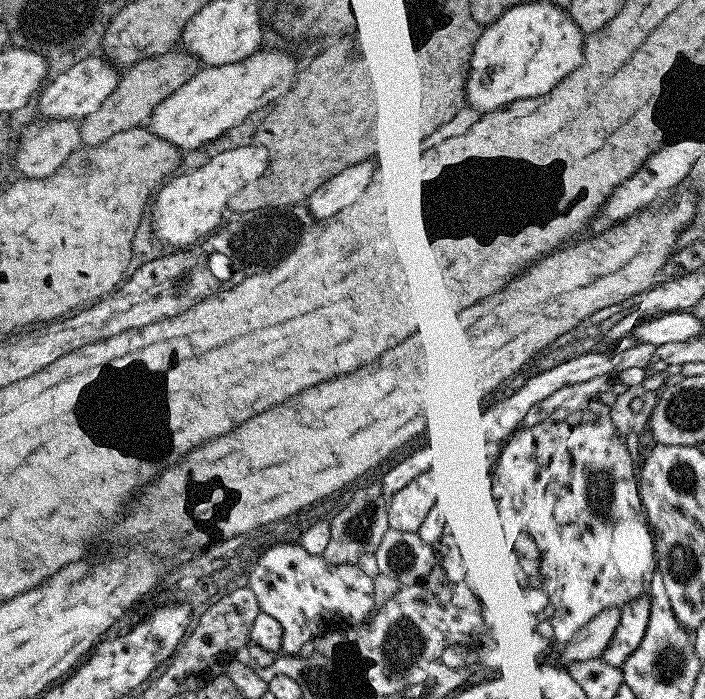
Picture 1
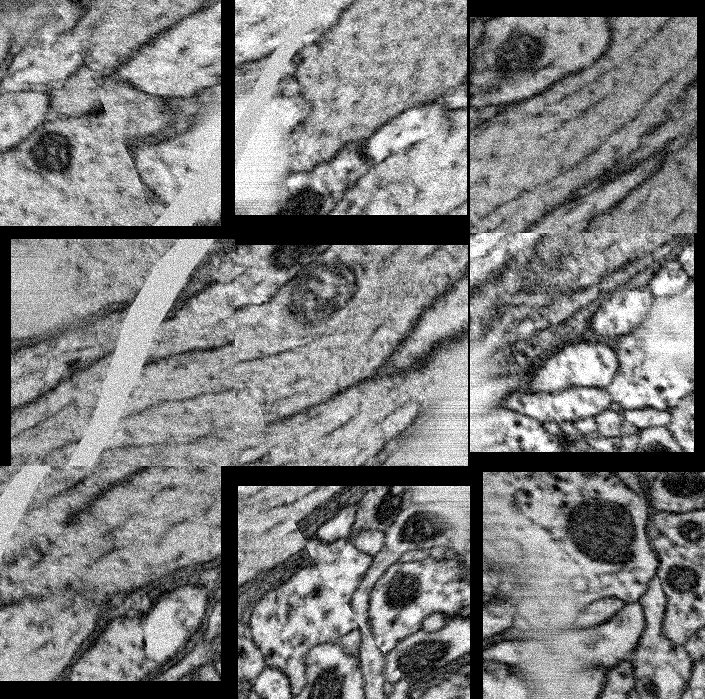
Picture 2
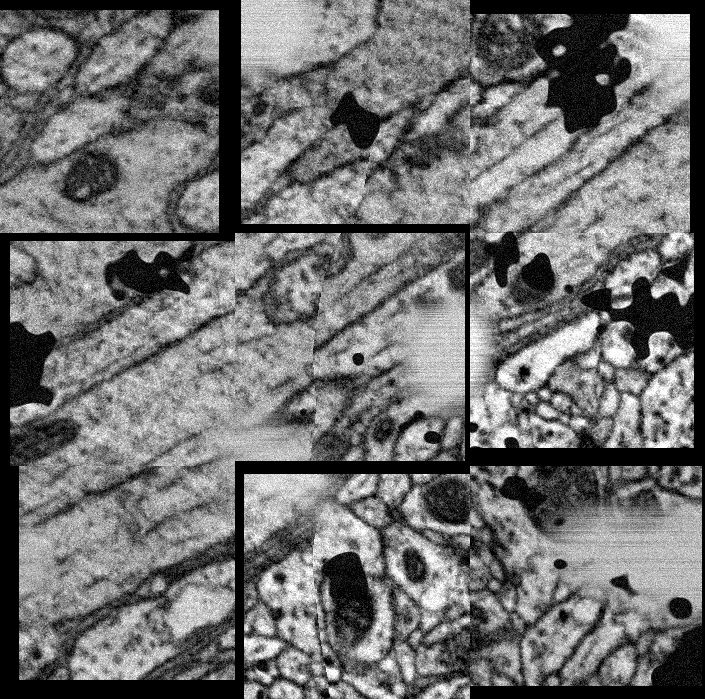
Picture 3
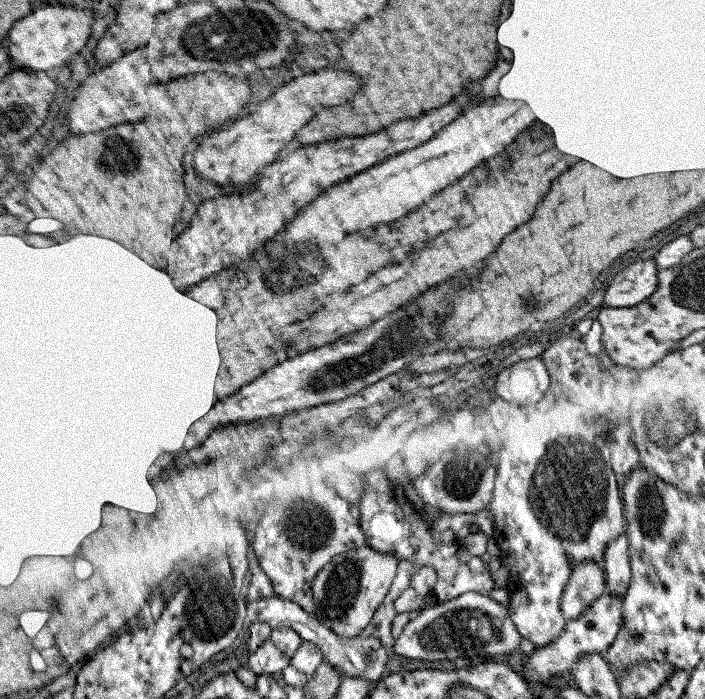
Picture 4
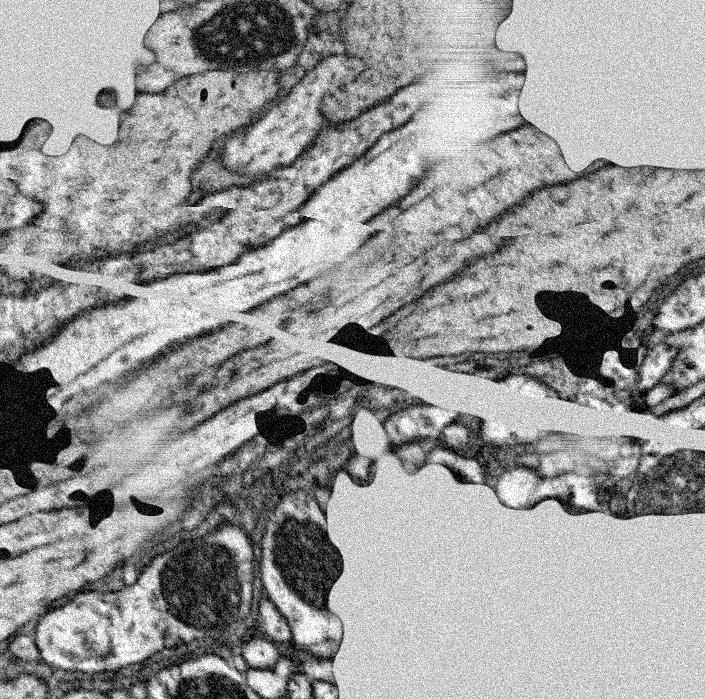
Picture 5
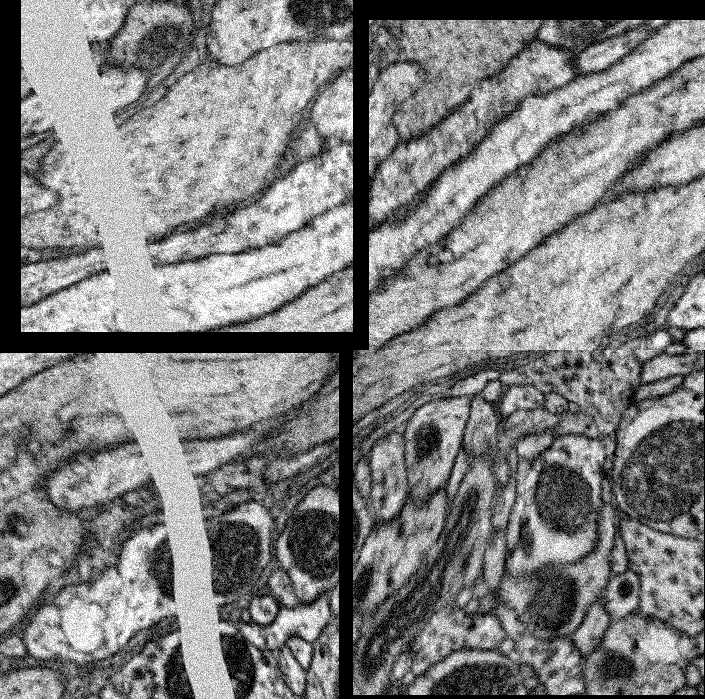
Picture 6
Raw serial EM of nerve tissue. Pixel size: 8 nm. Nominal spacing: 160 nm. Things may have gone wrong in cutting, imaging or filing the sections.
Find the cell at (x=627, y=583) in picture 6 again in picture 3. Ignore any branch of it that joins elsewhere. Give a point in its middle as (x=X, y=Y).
(x=545, y=646)

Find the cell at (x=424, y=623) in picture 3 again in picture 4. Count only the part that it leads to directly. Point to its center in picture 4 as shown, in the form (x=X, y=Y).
(x=391, y=526)

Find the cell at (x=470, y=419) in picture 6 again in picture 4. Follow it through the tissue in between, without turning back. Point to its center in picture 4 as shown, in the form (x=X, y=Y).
(x=463, y=480)

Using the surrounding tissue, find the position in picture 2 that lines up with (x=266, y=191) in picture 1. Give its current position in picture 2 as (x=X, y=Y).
(x=289, y=162)

